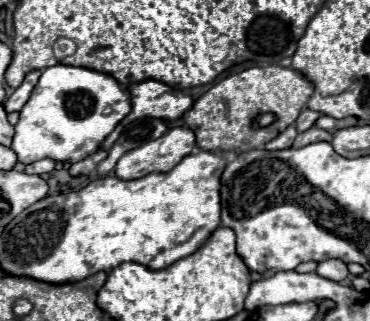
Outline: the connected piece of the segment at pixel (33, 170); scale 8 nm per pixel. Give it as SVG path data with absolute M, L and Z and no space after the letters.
M38 160L34 164L28 164L26 166L26 174L46 174L46 172L52 172L54 170L54 162L52 160Z

